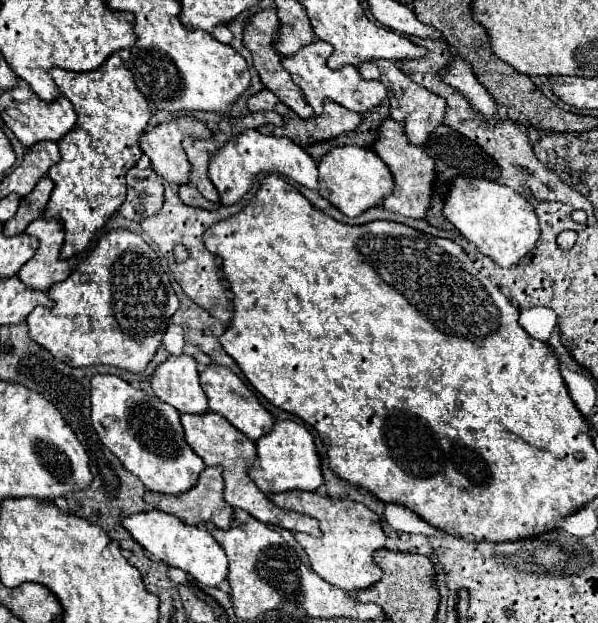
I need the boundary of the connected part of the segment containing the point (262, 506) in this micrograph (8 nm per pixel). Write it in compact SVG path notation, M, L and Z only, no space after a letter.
M207 411L203 415L181 415L181 423L185 429L185 439L189 447L205 461L205 465L221 465L223 467L223 479L225 479L225 491L223 497L231 507L241 507L247 513L251 513L255 519L267 523L267 525L279 525L283 529L289 529L291 533L305 531L309 535L321 535L317 519L303 515L303 513L293 513L287 509L279 509L273 505L267 495L263 495L253 479L247 475L247 463L255 461L255 443L247 439L241 431L237 431L233 425L227 423L225 417Z

